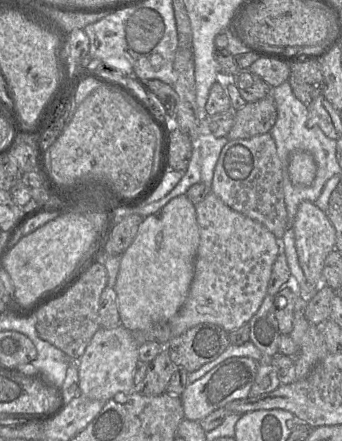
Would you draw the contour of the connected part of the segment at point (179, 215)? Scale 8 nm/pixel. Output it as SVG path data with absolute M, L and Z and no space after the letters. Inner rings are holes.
M186 195L171 199L158 212L143 217L137 234L121 255L114 289L121 325L131 332L169 321L183 306L194 277L200 242L195 205Z

